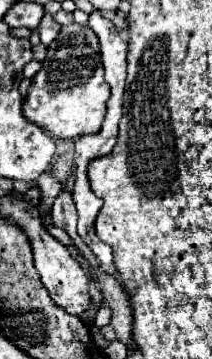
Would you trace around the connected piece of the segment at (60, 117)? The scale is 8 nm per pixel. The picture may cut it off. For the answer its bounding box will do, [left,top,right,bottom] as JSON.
[22,23,110,139]

